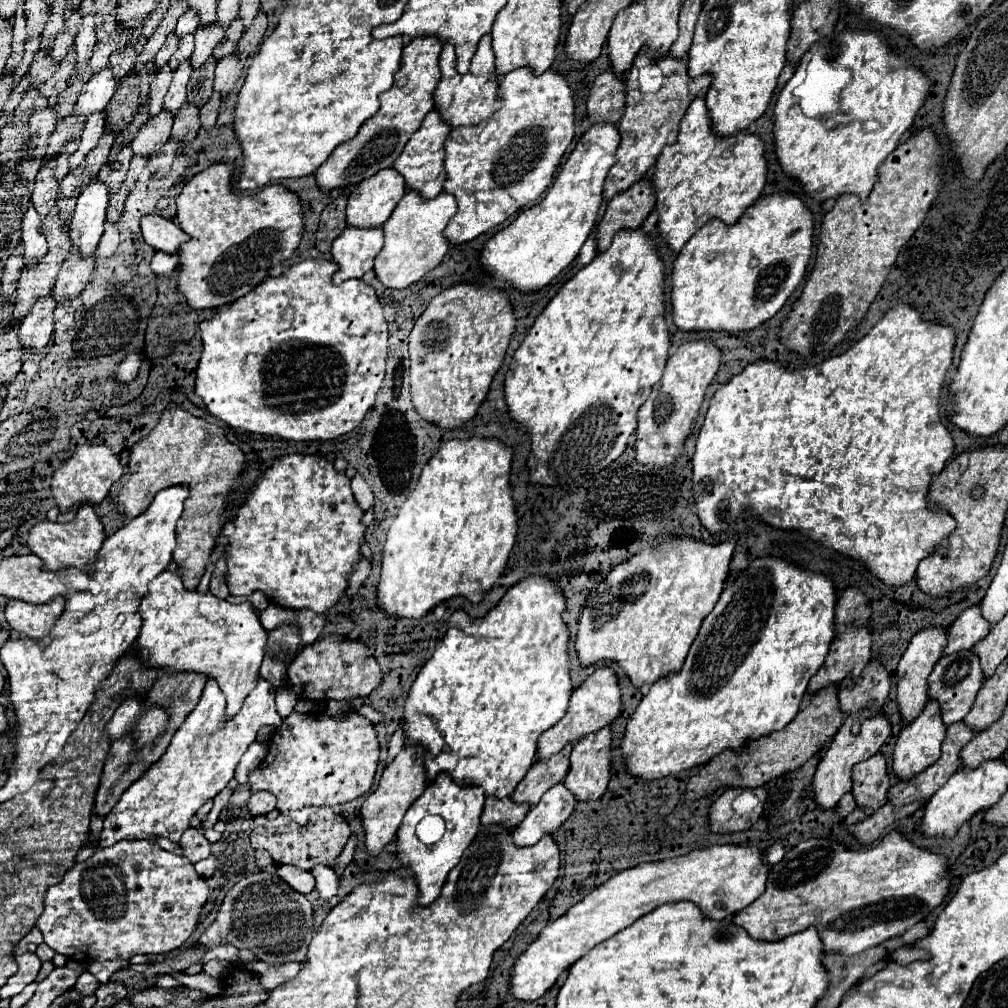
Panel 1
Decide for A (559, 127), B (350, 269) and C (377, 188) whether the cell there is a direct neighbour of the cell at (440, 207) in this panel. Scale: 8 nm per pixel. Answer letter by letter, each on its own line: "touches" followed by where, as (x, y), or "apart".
A: touches (451, 216)
B: touches (381, 248)
C: touches (395, 207)

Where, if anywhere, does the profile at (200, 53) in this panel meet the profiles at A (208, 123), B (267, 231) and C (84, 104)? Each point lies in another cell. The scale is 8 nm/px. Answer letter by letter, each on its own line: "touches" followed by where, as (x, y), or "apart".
A: apart
B: apart
C: apart

